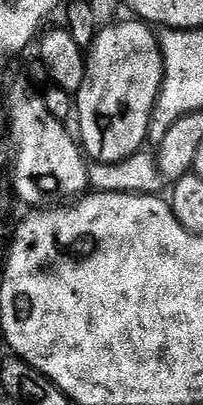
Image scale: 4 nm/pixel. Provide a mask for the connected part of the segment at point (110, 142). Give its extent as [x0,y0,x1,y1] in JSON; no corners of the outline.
[76,18,162,164]

